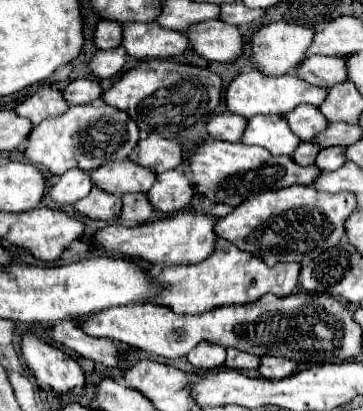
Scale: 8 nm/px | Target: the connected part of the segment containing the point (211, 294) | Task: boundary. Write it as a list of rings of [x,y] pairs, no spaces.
[[[219,239],[213,255],[209,255],[201,263],[193,265],[171,265],[165,267],[155,281],[163,287],[163,291],[153,299],[157,305],[169,305],[175,313],[203,313],[213,307],[233,305],[233,303],[251,303],[263,297],[265,293],[275,293],[285,297],[297,291],[299,285],[299,263],[275,263],[269,267],[261,257],[253,257],[237,249],[233,243]]]

